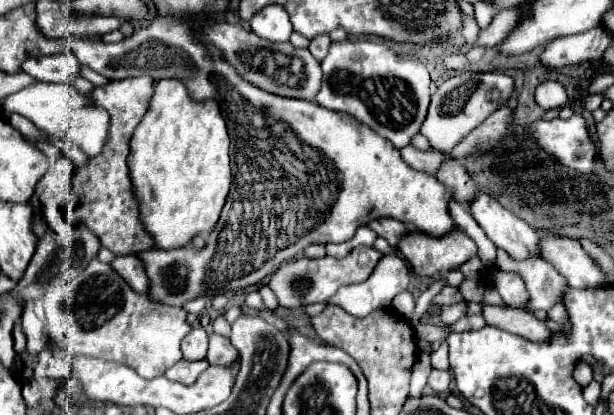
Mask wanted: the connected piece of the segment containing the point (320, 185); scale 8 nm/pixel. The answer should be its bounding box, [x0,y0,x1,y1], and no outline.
[69,16,455,306]

